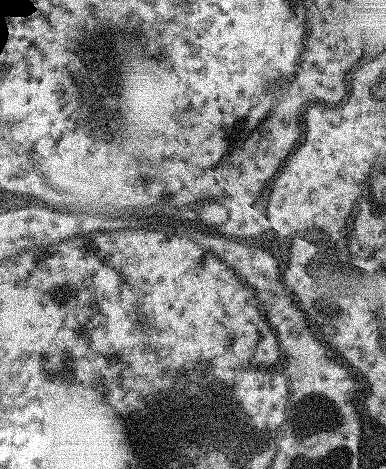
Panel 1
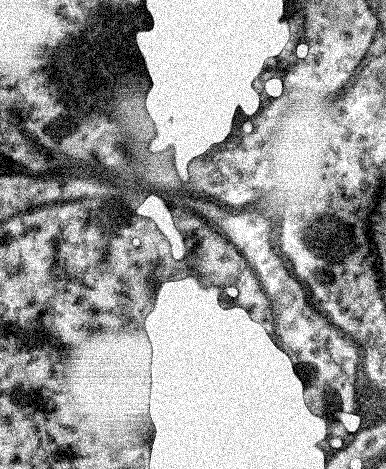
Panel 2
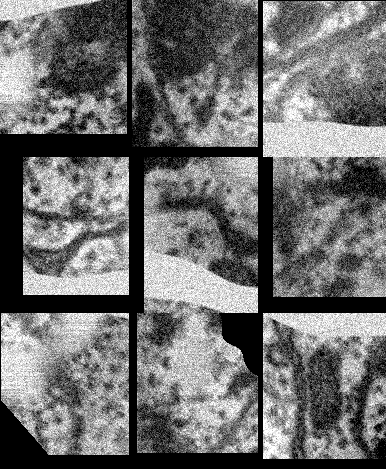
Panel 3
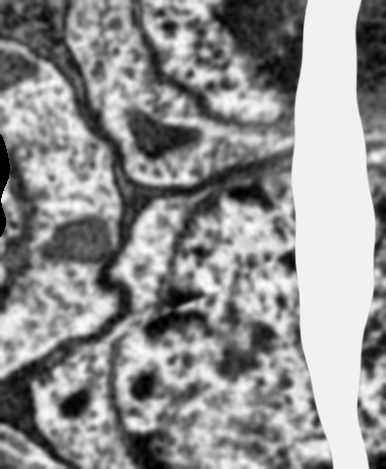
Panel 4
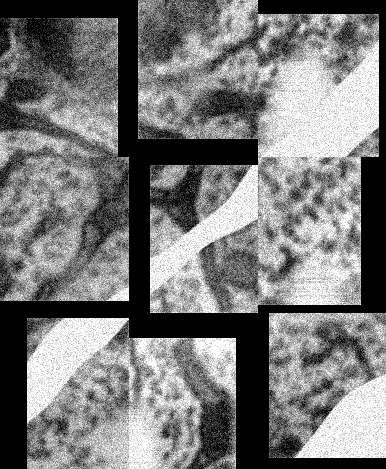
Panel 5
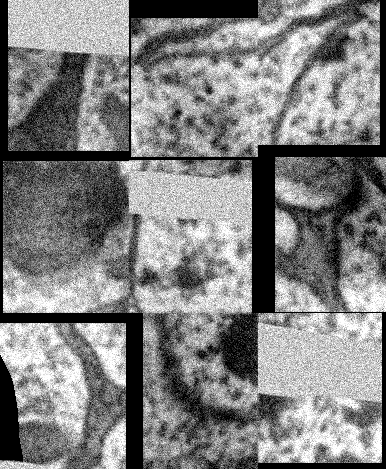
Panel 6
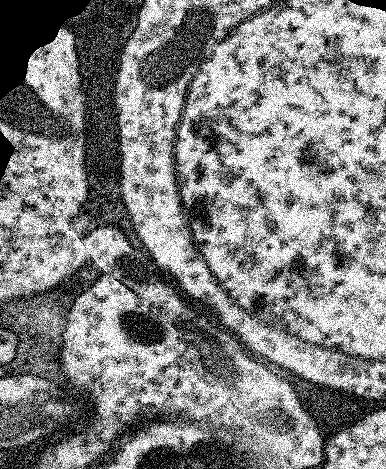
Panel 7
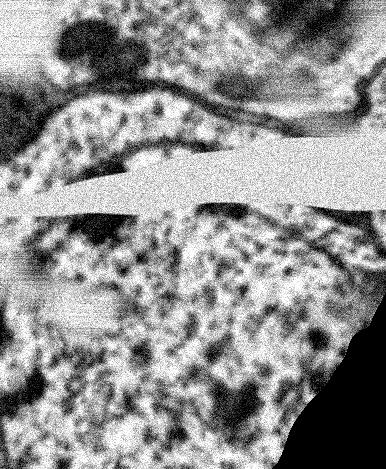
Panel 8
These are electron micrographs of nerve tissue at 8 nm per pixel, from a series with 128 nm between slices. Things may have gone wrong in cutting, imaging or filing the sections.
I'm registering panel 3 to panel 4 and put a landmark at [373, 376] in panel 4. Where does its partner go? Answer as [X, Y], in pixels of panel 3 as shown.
[355, 161]

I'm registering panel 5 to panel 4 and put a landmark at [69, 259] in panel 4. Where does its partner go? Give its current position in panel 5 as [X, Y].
[248, 283]

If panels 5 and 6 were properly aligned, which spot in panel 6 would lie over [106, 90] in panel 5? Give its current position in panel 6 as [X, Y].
[63, 274]

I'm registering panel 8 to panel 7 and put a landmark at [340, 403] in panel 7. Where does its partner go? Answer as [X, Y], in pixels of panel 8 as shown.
[349, 215]

